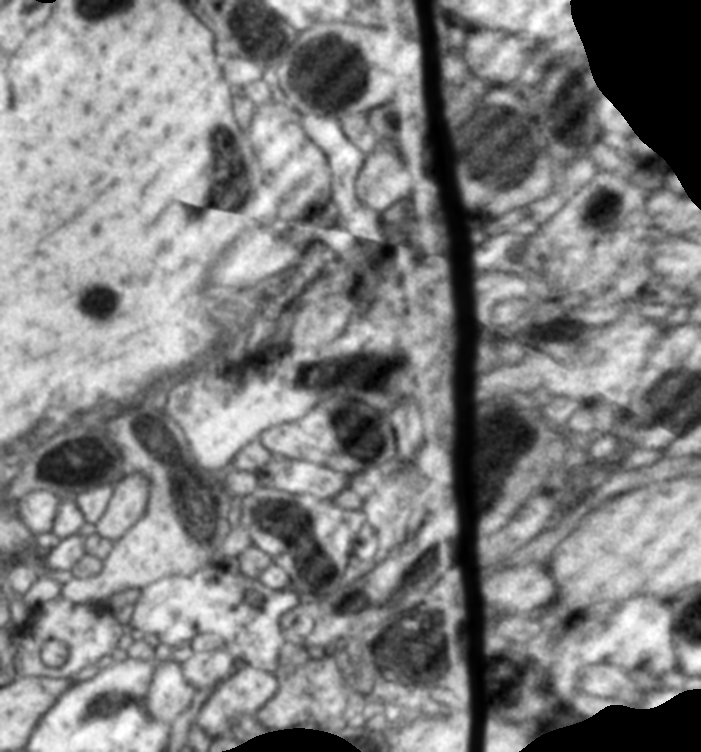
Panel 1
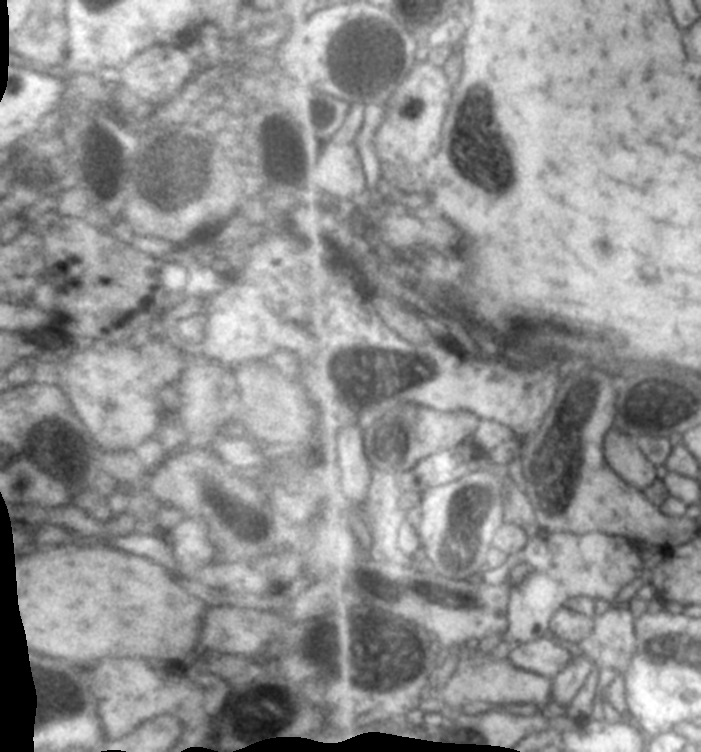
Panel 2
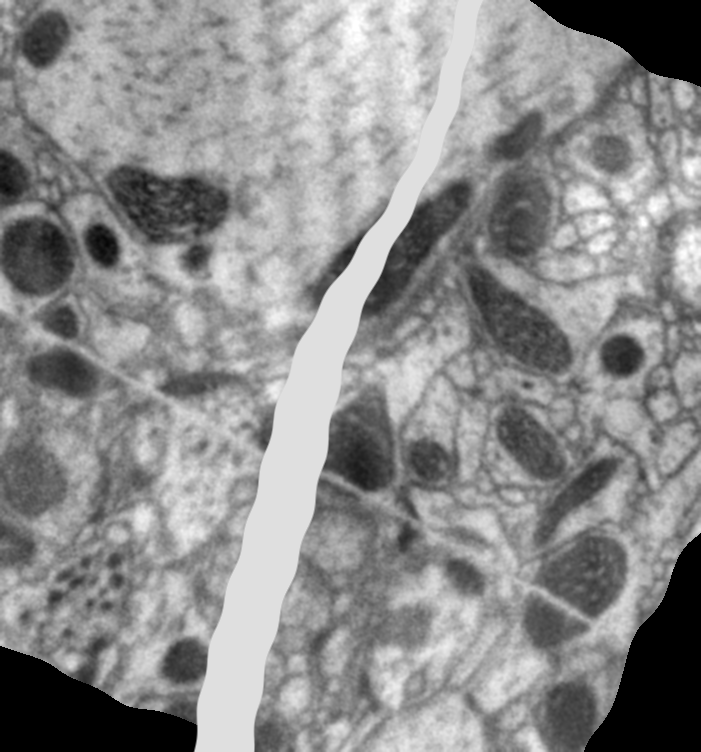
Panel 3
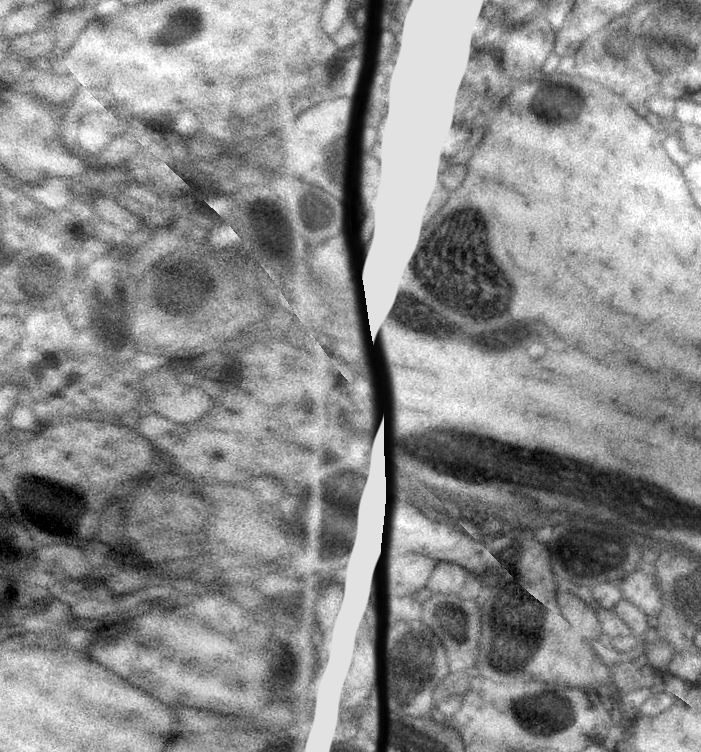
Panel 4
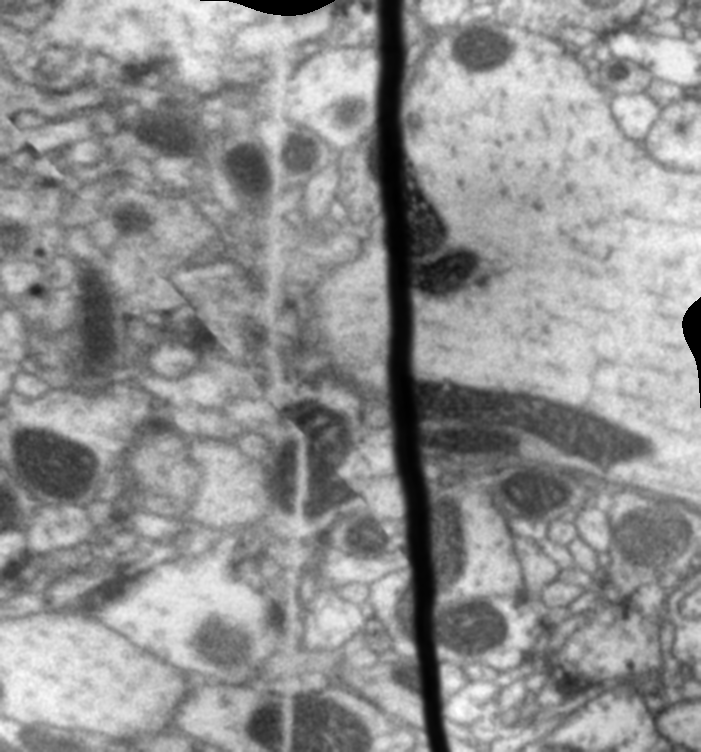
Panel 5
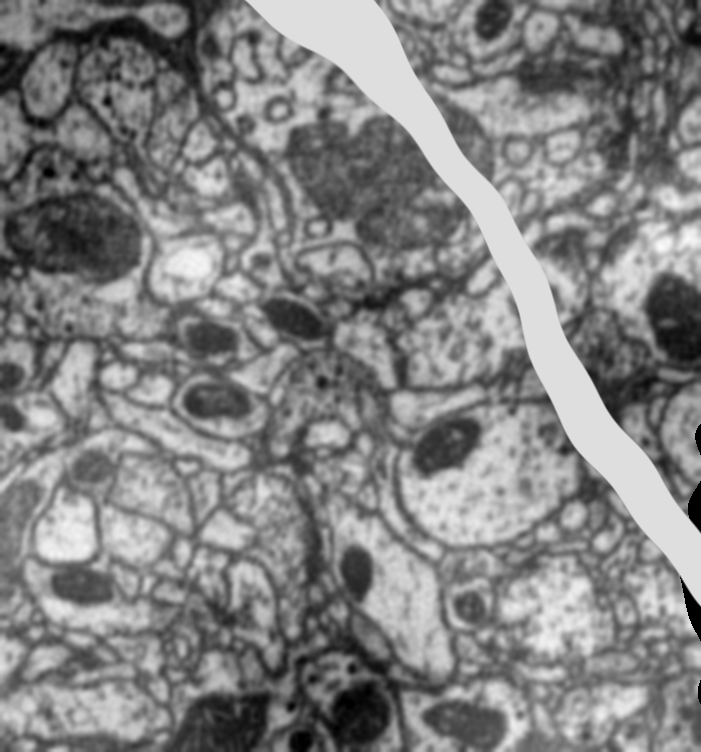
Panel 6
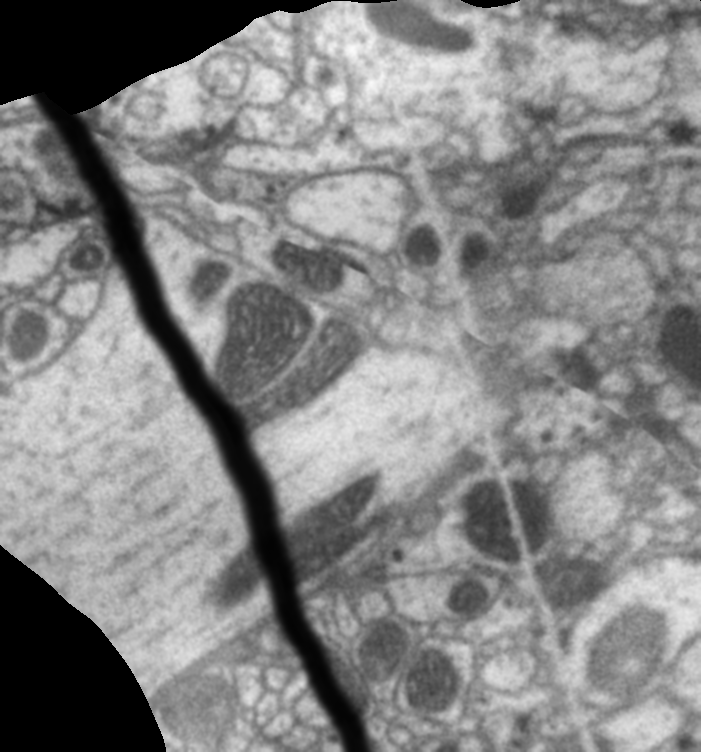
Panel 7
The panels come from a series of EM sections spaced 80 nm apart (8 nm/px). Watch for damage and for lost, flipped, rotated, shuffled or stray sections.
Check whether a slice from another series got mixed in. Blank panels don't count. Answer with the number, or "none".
6

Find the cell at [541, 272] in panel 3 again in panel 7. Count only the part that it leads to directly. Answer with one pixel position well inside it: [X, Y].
[311, 711]

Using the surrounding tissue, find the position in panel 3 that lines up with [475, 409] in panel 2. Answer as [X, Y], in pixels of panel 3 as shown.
[435, 367]

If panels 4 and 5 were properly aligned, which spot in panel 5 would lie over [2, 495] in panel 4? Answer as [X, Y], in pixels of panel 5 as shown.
[10, 458]

